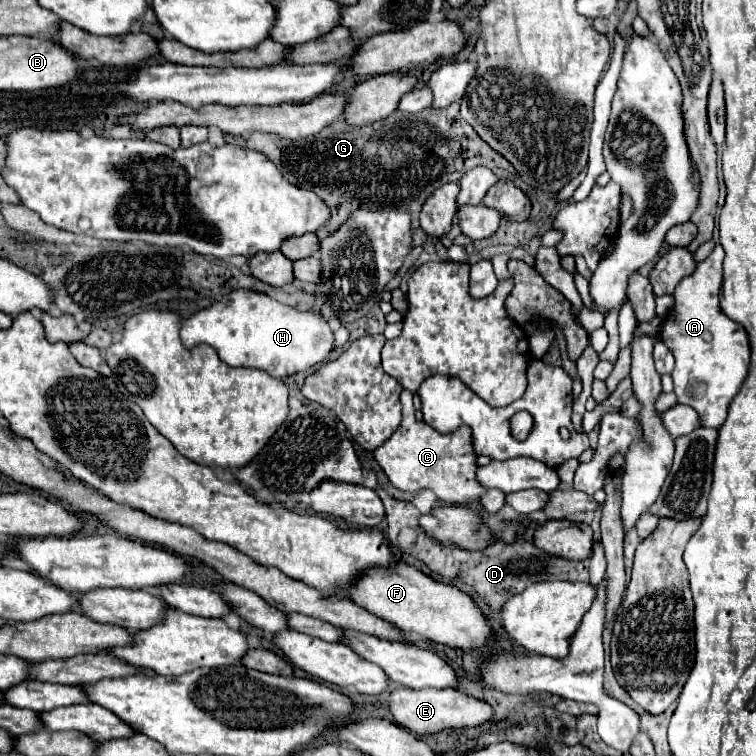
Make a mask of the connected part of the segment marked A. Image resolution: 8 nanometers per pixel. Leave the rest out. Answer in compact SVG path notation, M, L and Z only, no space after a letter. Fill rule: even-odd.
M720 244L712 254L697 265L694 274L684 278L676 292L676 304L672 310L674 320L666 320L660 340L670 348L676 358L674 368L674 394L680 404L692 406L700 414L700 424L706 428L720 428L726 420L728 404L738 394L750 362L750 342L746 330L726 318L718 304L718 292L722 286L722 260L724 250Z

